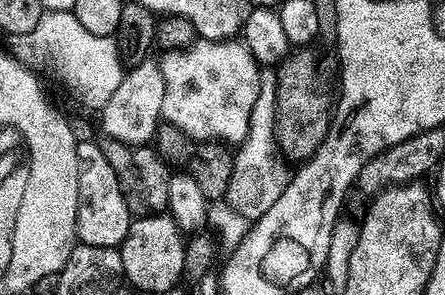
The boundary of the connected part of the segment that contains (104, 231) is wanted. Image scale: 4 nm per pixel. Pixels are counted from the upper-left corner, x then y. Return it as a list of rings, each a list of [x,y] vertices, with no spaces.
[[[79,140],[77,159],[80,170],[79,181],[77,181],[78,241],[88,246],[119,248],[123,239],[127,237],[132,215],[124,203],[124,197],[117,182],[116,171],[113,170],[107,156],[104,155],[101,144],[96,141]]]

